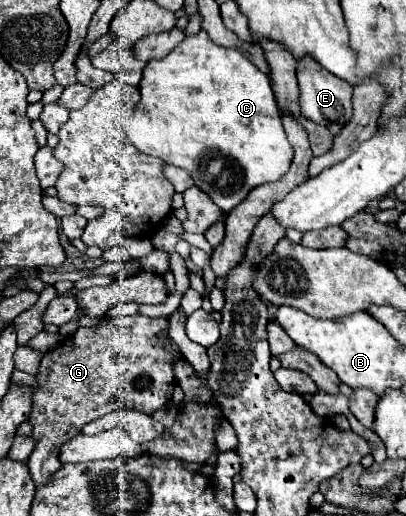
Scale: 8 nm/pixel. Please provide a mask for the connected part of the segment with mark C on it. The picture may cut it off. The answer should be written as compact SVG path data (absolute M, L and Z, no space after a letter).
M206 30L186 36L184 42L162 60L150 60L144 68L140 94L142 98L132 103L136 108L128 120L130 142L148 156L158 156L172 166L188 170L196 186L224 212L236 208L252 188L280 180L288 172L294 148L282 128L280 110L268 76L238 50L228 50L208 40Z

